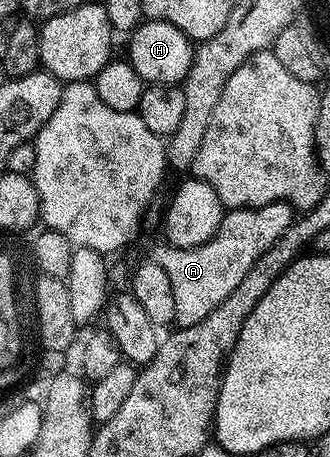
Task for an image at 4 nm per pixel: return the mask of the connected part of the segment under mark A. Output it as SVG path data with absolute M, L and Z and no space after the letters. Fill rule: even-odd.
M276 202L260 206L254 210L229 210L221 219L219 228L207 244L199 244L195 248L179 248L168 244L160 244L151 254L152 261L167 272L171 280L171 293L175 296L175 323L178 327L199 324L203 316L211 316L231 291L243 281L243 276L287 232L287 228L295 217L292 206L285 202Z

